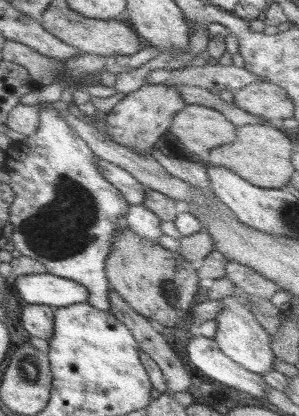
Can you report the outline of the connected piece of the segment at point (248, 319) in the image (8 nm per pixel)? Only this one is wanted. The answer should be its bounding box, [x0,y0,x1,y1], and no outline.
[213,295,276,375]

